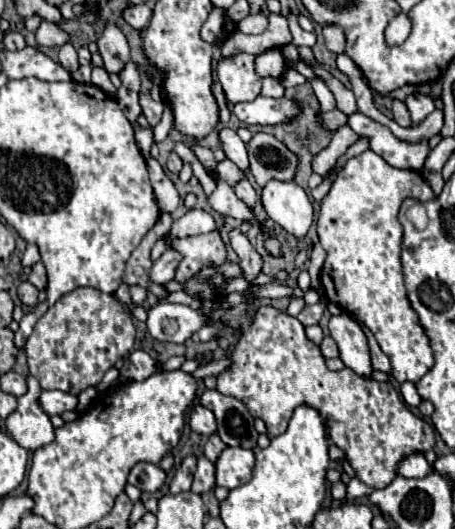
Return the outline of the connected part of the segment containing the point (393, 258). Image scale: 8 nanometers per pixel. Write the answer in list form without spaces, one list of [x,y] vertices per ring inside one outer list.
[[[367,150],[345,164],[329,194],[321,200],[317,234],[321,246],[327,250],[321,272],[321,286],[327,300],[339,308],[345,302],[345,310],[365,322],[381,350],[389,356],[391,376],[397,382],[419,382],[433,366],[433,352],[403,284],[399,260],[403,228],[397,214],[405,198],[427,202],[437,196],[419,172],[393,168],[381,156]]]

